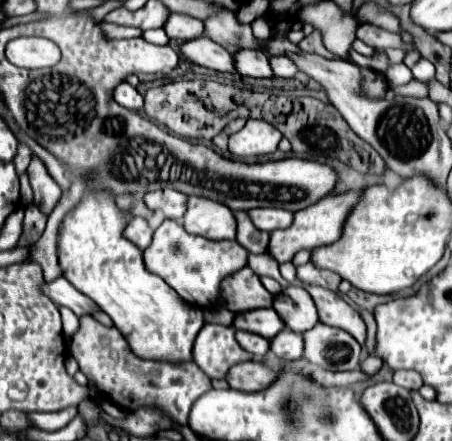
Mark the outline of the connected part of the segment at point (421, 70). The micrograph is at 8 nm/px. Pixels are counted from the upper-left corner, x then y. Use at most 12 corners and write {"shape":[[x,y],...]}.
{"shape":[[420,59],[412,67],[418,81],[434,79],[434,65],[428,59]]}

